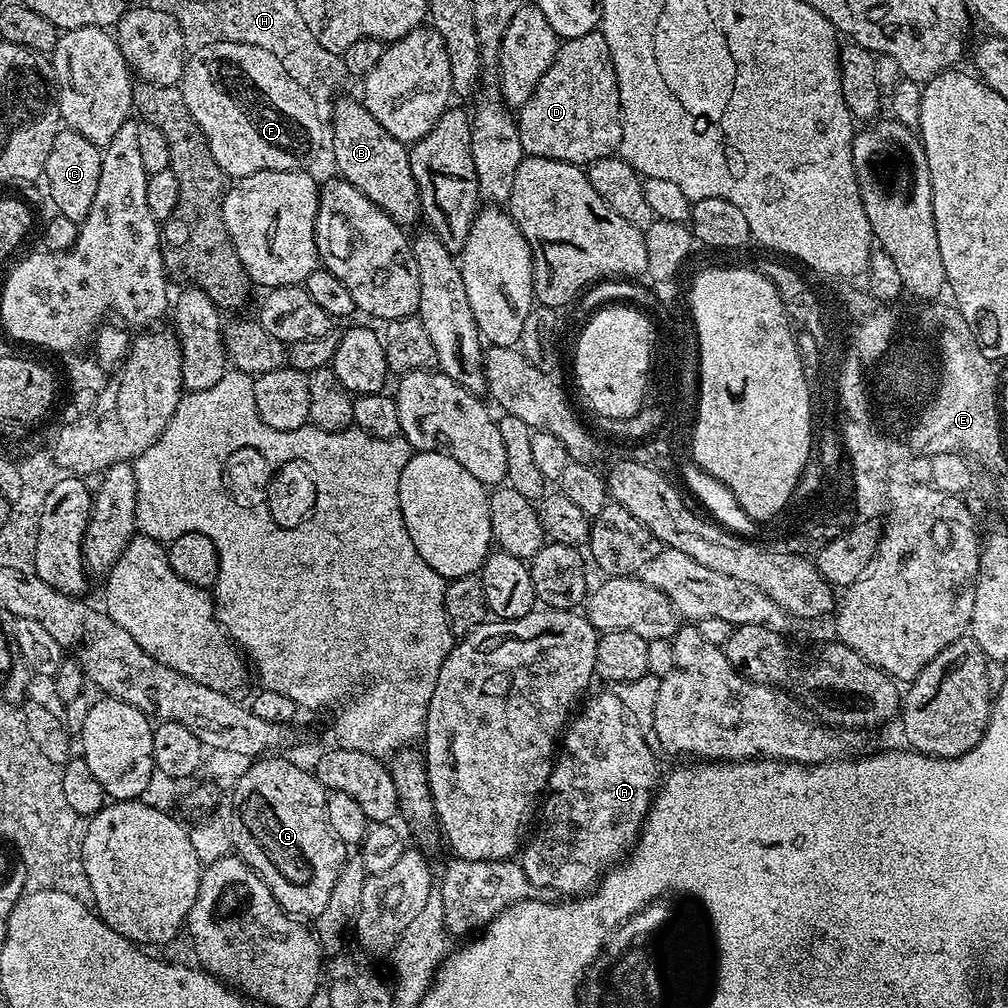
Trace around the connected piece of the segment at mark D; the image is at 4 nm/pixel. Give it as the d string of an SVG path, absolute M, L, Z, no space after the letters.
M597 30L590 34L582 34L582 38L564 40L557 47L554 62L546 70L546 74L542 74L530 98L519 108L518 123L522 150L529 156L590 166L602 158L613 155L619 149L622 142L620 91L614 70L614 58L610 58L610 46L606 46L603 31Z

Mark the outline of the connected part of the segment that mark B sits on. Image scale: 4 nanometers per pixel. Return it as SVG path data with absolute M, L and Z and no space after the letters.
M344 96L337 99L333 106L332 119L330 121L330 148L332 144L332 160L336 163L339 179L350 182L374 206L381 210L401 226L409 226L422 216L420 206L420 191L414 182L414 174L410 174L410 158L408 148L394 134L387 132L366 110L366 106L359 99L351 100Z

